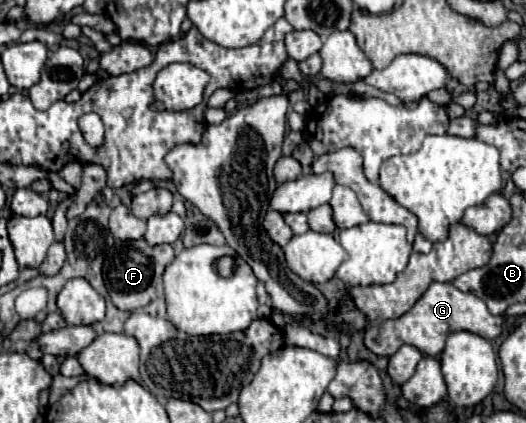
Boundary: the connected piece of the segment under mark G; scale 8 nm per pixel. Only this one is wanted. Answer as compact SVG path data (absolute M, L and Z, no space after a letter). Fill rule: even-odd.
M431 283L425 295L401 317L389 321L375 321L371 327L365 329L365 347L381 357L391 357L401 345L413 345L423 355L437 357L449 333L455 331L471 331L485 339L495 339L501 333L503 317L495 317L489 313L485 301L475 297L473 293L463 293L451 283Z

